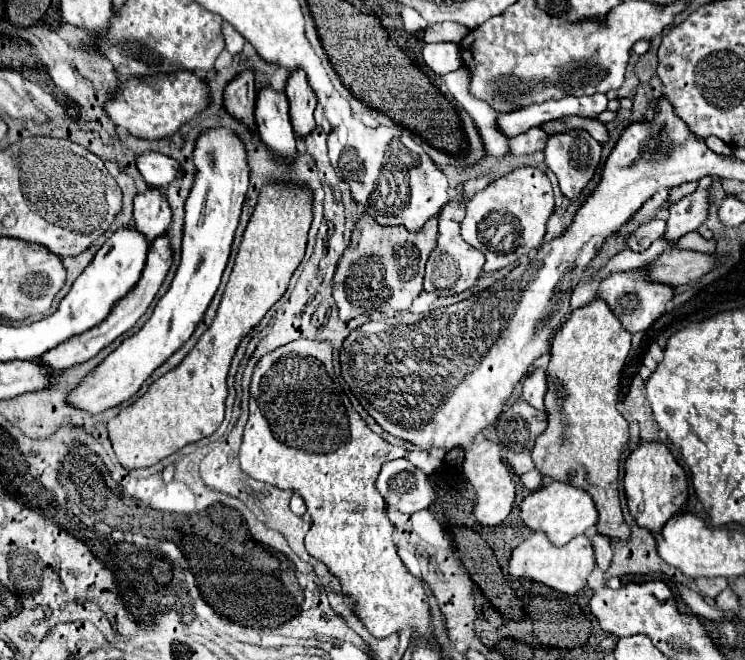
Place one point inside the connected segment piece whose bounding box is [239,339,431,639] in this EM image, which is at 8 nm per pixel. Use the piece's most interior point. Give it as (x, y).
(303, 434)

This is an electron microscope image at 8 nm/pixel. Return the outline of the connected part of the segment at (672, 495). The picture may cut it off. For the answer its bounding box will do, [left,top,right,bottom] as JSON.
[623,443,687,535]

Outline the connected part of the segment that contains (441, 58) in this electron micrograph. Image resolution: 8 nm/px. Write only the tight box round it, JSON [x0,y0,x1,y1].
[423,43,463,75]

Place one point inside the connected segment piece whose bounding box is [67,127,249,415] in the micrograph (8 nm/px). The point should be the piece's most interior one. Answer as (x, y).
(213, 208)

